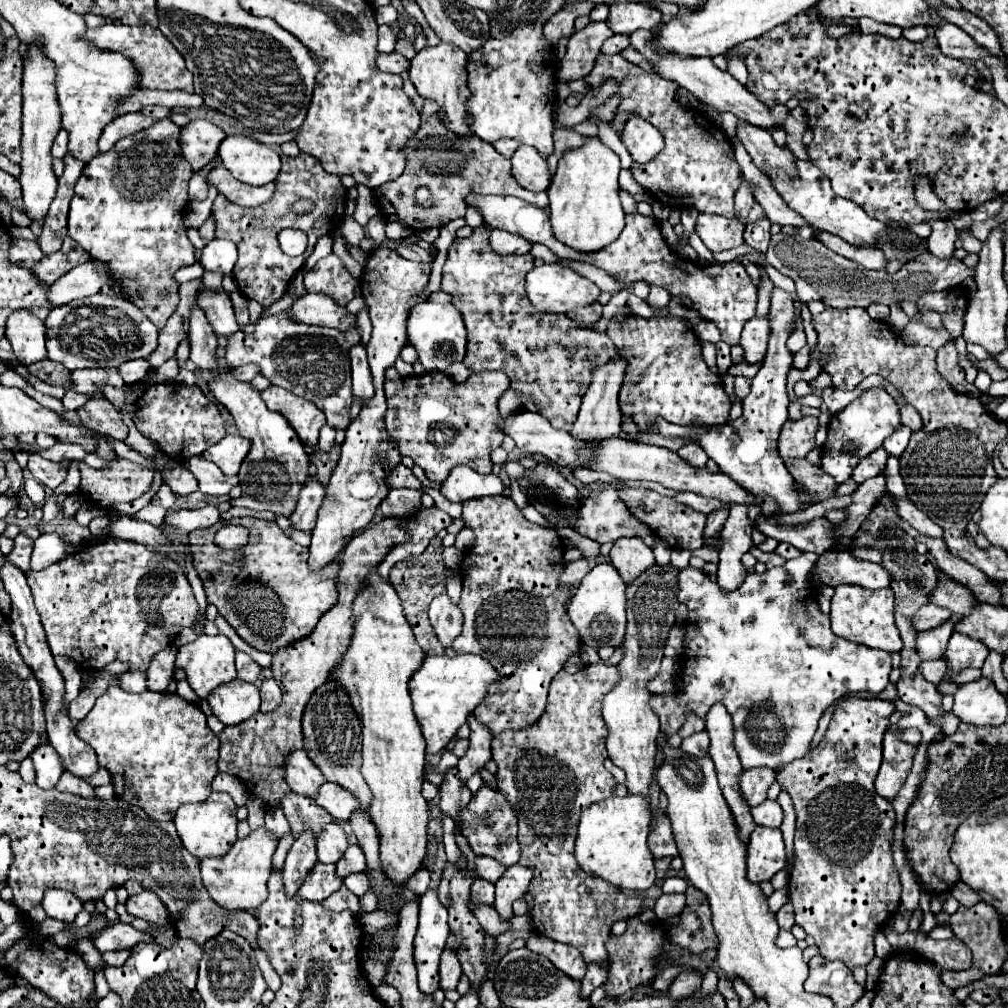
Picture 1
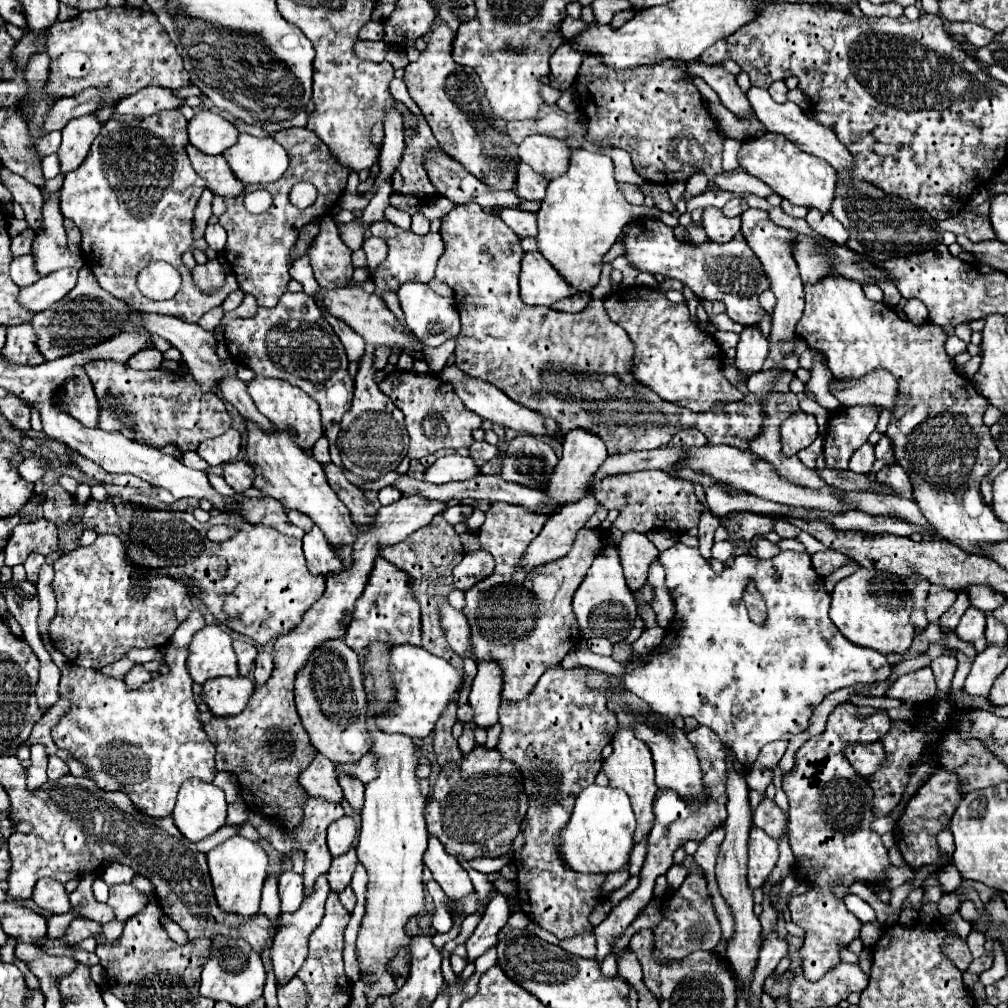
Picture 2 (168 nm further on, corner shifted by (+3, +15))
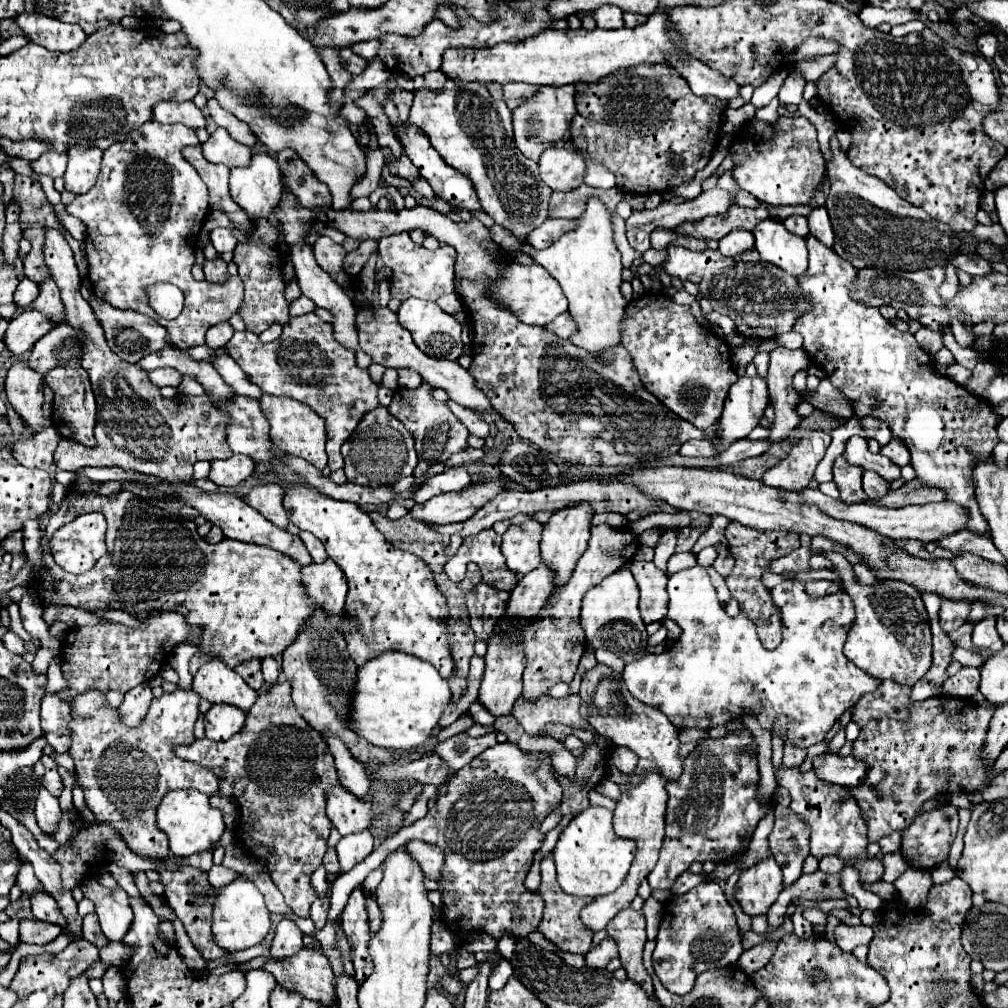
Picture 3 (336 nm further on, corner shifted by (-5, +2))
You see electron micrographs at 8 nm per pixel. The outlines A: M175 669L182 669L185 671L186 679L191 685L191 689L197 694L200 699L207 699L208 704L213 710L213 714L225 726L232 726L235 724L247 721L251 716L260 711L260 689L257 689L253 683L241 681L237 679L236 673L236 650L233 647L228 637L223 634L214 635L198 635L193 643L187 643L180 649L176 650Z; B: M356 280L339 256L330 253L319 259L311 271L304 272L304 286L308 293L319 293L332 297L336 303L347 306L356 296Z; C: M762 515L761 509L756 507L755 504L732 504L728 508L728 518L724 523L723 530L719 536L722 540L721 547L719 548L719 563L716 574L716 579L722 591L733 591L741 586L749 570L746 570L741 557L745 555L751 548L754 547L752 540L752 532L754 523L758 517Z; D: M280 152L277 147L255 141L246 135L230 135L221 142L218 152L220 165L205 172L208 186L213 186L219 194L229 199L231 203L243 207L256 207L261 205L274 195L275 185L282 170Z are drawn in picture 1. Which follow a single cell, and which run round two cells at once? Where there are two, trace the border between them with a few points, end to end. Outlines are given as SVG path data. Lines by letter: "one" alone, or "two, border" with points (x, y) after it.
A: two, border (236, 678), (219, 684), (206, 698)
B: one
C: one
D: two, border (220, 164), (235, 178), (247, 184), (260, 186), (269, 182), (273, 183)

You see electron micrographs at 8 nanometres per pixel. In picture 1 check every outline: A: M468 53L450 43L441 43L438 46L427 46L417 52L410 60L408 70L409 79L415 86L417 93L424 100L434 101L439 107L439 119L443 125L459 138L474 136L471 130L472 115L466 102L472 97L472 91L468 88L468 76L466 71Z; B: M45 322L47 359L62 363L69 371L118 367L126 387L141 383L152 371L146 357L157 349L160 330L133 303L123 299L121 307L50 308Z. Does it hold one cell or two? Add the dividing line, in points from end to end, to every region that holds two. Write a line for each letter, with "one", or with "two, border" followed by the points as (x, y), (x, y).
A: one
B: two, border (145, 358), (129, 359), (117, 366)

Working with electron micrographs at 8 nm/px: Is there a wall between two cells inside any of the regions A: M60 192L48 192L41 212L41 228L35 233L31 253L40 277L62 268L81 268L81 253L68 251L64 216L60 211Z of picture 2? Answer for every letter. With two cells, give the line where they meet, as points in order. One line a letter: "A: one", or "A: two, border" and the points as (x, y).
A: one

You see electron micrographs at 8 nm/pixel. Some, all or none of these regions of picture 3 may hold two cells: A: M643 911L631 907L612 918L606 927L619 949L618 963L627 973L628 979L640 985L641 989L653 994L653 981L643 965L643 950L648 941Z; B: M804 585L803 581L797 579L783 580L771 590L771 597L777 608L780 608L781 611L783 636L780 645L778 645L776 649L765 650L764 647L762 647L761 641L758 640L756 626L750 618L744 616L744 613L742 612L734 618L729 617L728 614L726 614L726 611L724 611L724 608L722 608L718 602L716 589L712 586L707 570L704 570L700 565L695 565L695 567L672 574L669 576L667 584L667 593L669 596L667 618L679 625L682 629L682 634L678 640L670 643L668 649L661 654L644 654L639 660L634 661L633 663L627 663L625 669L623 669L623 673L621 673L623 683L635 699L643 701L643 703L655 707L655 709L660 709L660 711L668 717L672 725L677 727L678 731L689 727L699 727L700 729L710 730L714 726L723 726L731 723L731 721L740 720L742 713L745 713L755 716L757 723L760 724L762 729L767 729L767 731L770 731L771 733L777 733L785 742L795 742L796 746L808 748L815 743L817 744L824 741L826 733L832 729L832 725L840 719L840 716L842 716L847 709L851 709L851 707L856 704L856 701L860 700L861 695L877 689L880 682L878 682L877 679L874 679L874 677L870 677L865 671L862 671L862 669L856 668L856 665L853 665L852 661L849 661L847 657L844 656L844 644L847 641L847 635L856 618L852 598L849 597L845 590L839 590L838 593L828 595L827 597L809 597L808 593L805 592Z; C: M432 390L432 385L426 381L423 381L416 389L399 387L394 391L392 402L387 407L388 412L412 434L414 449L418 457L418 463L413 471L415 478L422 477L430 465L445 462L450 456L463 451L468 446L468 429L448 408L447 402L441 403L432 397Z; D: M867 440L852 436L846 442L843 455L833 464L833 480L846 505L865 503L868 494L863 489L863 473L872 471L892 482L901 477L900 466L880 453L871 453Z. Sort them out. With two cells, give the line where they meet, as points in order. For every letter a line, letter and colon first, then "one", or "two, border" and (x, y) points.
A: one
B: one
C: one
D: two, border (843, 455), (850, 464), (860, 467), (865, 471)

